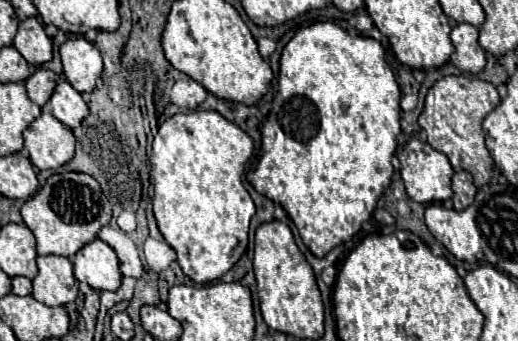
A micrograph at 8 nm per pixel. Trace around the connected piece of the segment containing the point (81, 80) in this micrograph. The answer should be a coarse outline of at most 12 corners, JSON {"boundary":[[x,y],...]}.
{"boundary":[[84,37],[60,45],[64,75],[90,93],[102,75],[100,51]]}

